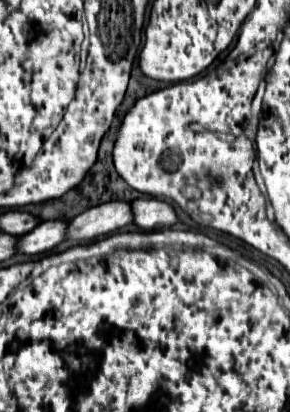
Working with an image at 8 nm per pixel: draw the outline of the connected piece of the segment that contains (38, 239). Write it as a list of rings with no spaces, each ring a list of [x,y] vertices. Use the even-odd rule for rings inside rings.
[[[62,219],[42,221],[34,231],[20,237],[18,253],[36,255],[36,253],[52,251],[56,245],[60,245],[66,239],[66,229],[68,229],[68,221]]]

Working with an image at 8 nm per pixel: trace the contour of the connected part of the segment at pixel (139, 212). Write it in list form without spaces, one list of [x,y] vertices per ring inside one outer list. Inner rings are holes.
[[[136,199],[132,203],[134,223],[144,231],[158,231],[178,223],[174,207],[160,199]]]

